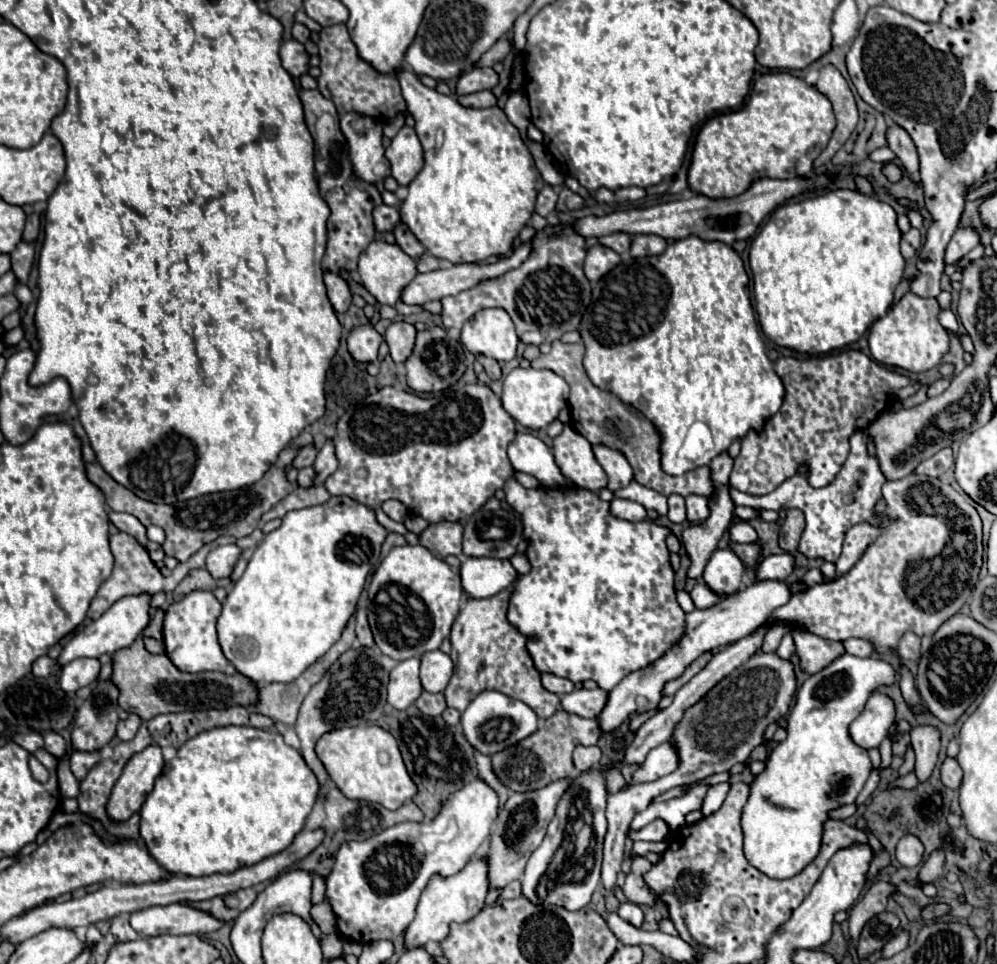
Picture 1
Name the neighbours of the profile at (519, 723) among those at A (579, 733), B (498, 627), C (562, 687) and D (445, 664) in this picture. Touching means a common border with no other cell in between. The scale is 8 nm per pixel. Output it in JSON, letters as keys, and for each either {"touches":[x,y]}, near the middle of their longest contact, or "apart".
{"A":{"touches":[519,741]},"B":{"touches":[506,695]},"C":"apart","D":"apart"}

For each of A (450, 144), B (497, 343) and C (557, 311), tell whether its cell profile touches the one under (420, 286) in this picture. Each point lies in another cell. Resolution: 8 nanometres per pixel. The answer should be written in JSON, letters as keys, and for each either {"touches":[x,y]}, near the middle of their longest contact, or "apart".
{"A":{"touches":[461,262]},"B":"apart","C":{"touches":[493,279]}}

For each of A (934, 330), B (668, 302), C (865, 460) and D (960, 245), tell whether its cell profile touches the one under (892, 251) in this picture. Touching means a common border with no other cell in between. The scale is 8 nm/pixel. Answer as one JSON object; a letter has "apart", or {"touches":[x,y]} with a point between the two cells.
{"A":{"touches":[876,320]},"B":{"touches":[755,313]},"C":"apart","D":"apart"}

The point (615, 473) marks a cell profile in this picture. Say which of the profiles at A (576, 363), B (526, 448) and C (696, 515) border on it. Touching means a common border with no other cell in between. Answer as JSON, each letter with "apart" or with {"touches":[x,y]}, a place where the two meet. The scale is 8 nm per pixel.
{"A":{"touches":[621,454]},"B":"apart","C":"apart"}

